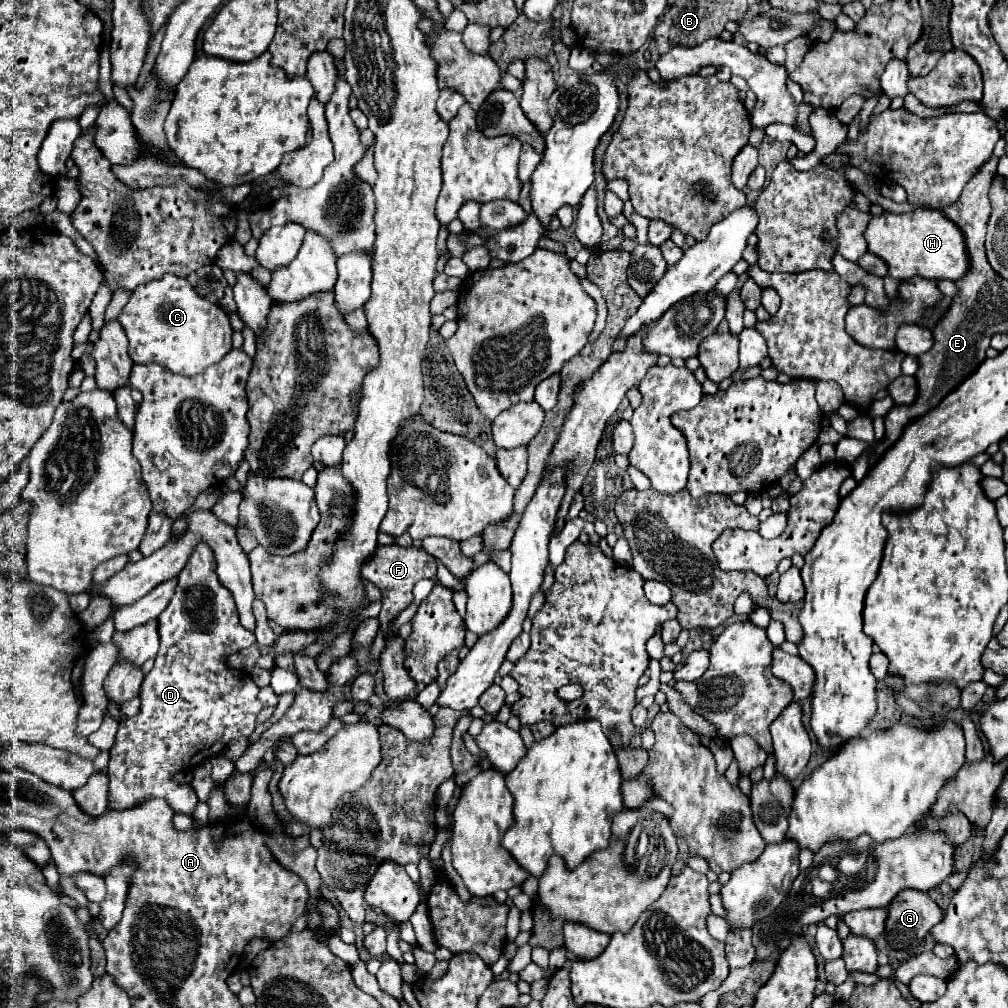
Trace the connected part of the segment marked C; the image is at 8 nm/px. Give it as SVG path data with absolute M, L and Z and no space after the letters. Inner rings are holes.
M170 273L132 291L118 321L130 341L128 353L134 363L158 363L186 377L202 373L232 349L228 315L218 305L200 297L184 277L174 277Z

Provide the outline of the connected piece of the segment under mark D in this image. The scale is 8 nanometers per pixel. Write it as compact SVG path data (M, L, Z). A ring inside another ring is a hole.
M200 543L200 545L194 549L194 553L190 555L188 565L186 565L186 567L180 571L180 575L178 575L178 585L176 585L176 591L174 591L174 595L172 595L172 601L168 603L168 607L166 607L166 609L160 613L160 617L158 617L160 651L158 651L158 655L156 655L156 661L154 661L152 671L146 675L146 679L144 679L144 683L142 683L142 691L140 691L142 709L140 709L138 715L120 721L120 729L118 729L118 733L116 733L116 743L114 743L114 747L110 749L110 763L108 763L108 779L110 779L108 805L110 805L110 809L120 809L120 811L122 811L122 809L134 807L136 801L140 801L140 799L146 799L146 797L160 797L160 799L168 801L168 805L170 805L176 813L186 813L186 815L192 813L194 807L196 807L196 803L198 803L198 797L196 797L195 791L191 786L181 786L180 783L176 783L176 781L170 781L172 775L174 775L174 773L180 773L180 771L184 771L184 769L194 769L194 767L198 767L204 759L210 759L210 757L220 755L222 749L224 749L232 739L242 737L242 735L244 735L244 737L250 737L250 735L254 733L256 715L262 711L262 703L260 703L258 697L256 697L256 695L258 695L258 687L252 683L252 679L250 679L248 673L241 672L241 675L234 675L234 669L228 667L226 657L232 655L232 653L236 653L236 651L240 651L240 649L244 649L244 647L254 645L254 643L256 643L256 637L254 637L252 631L248 631L248 629L244 629L244 627L240 625L238 613L236 613L236 607L234 607L234 599L232 599L232 593L218 581L214 569L216 569L216 561L214 561L212 549L210 549L206 543ZM220 679L224 679L224 695L222 695L222 689L220 689L220 683L218 683Z

